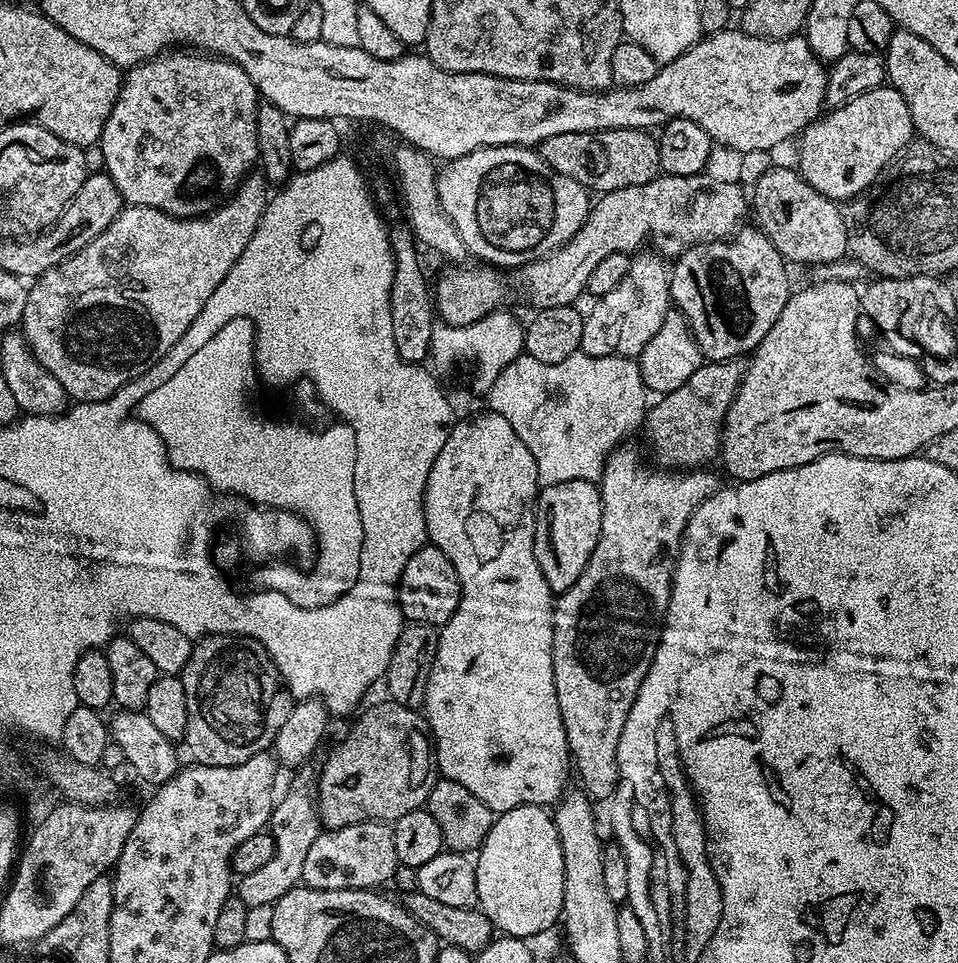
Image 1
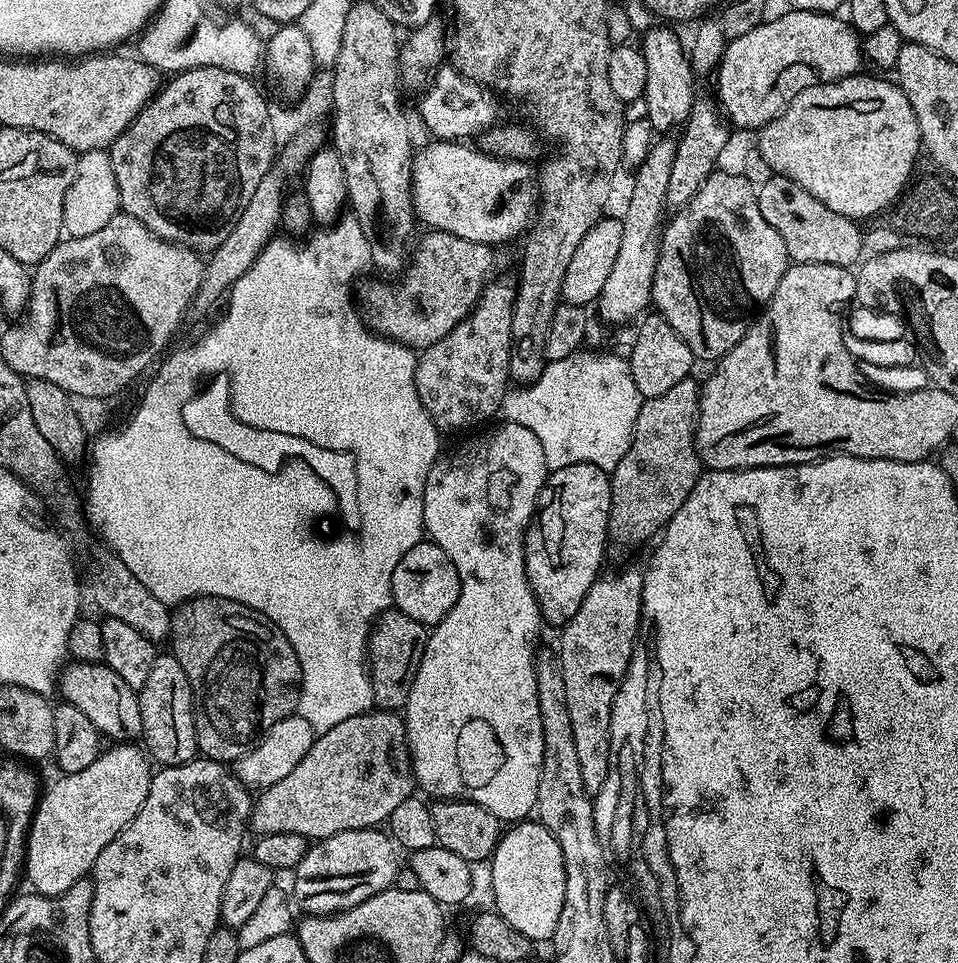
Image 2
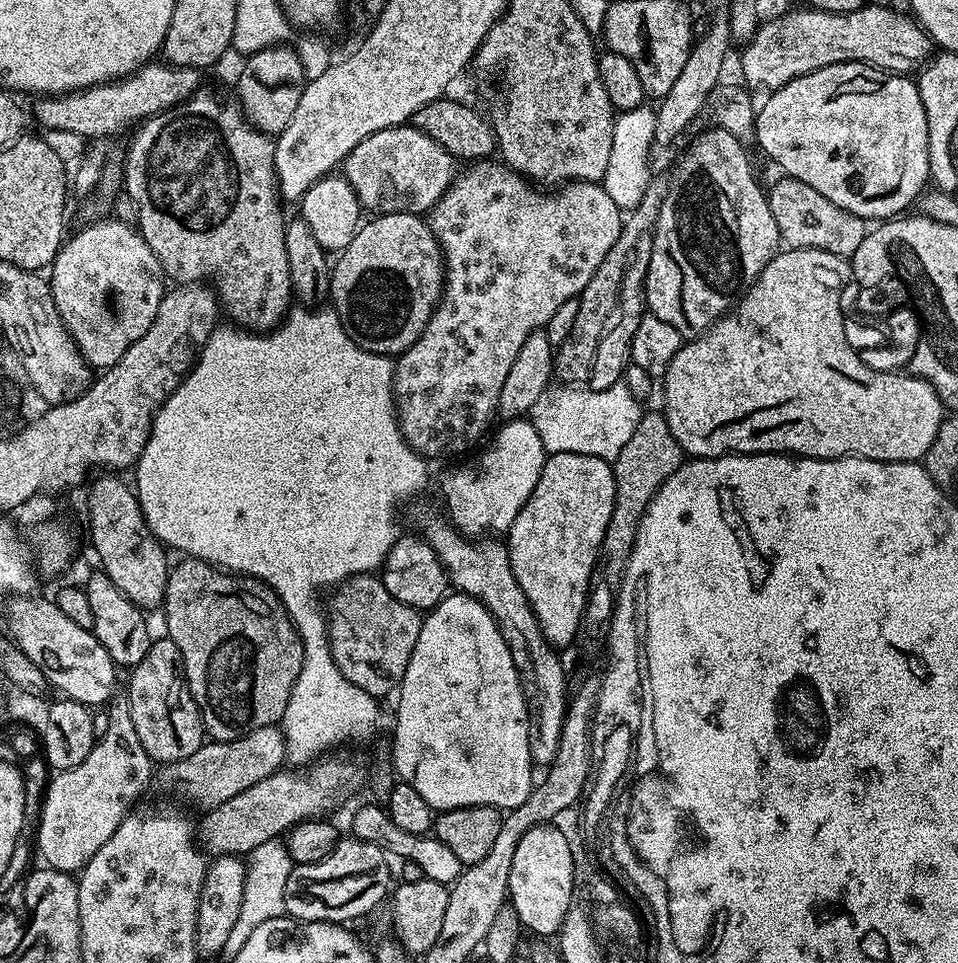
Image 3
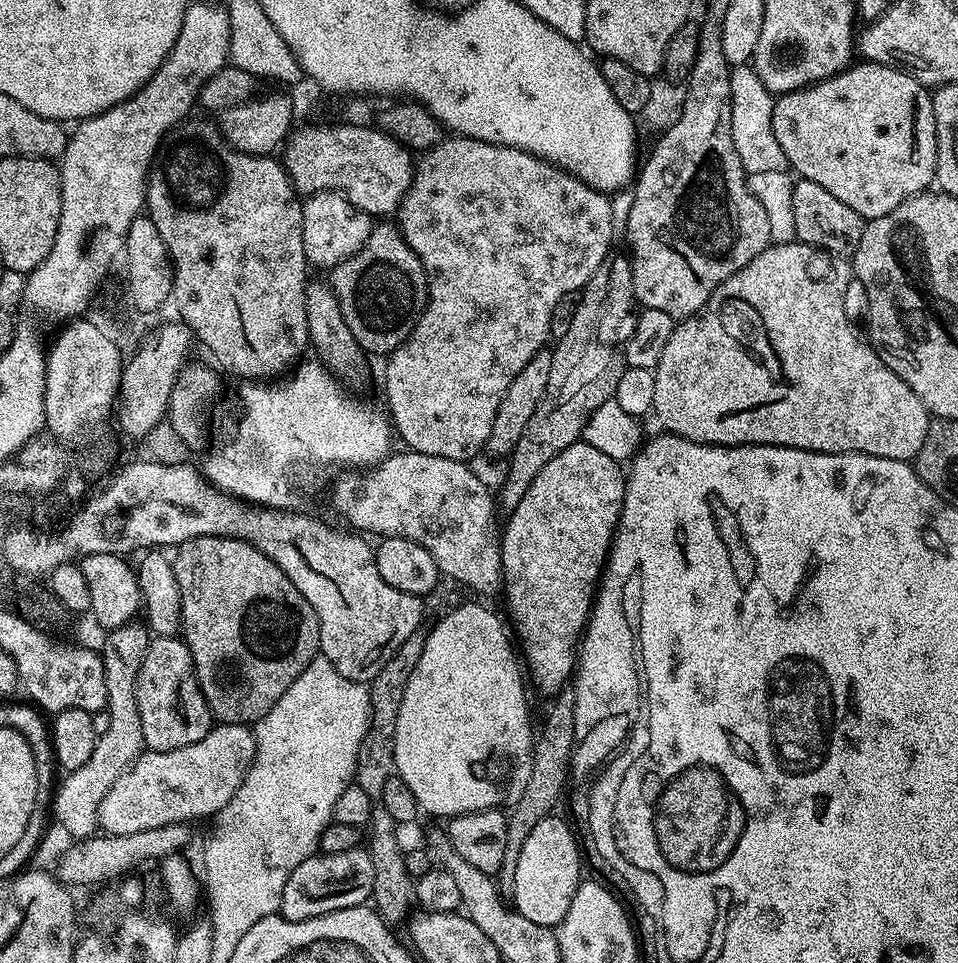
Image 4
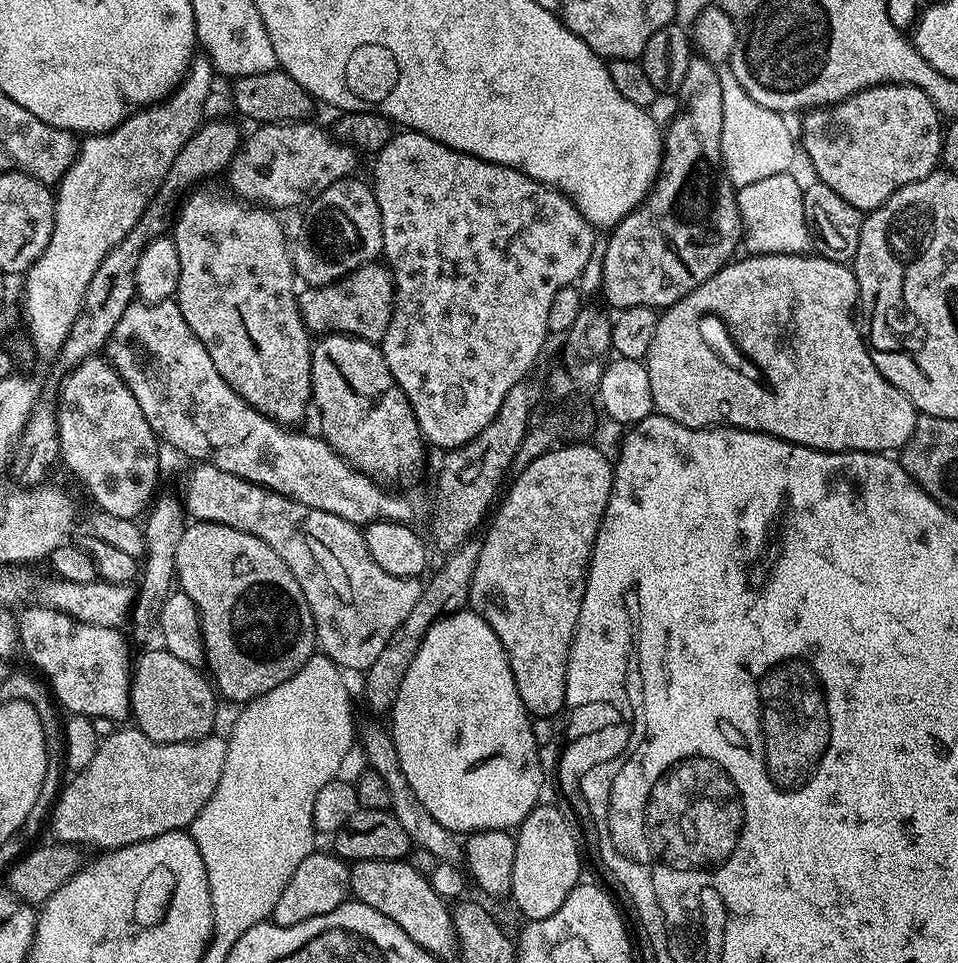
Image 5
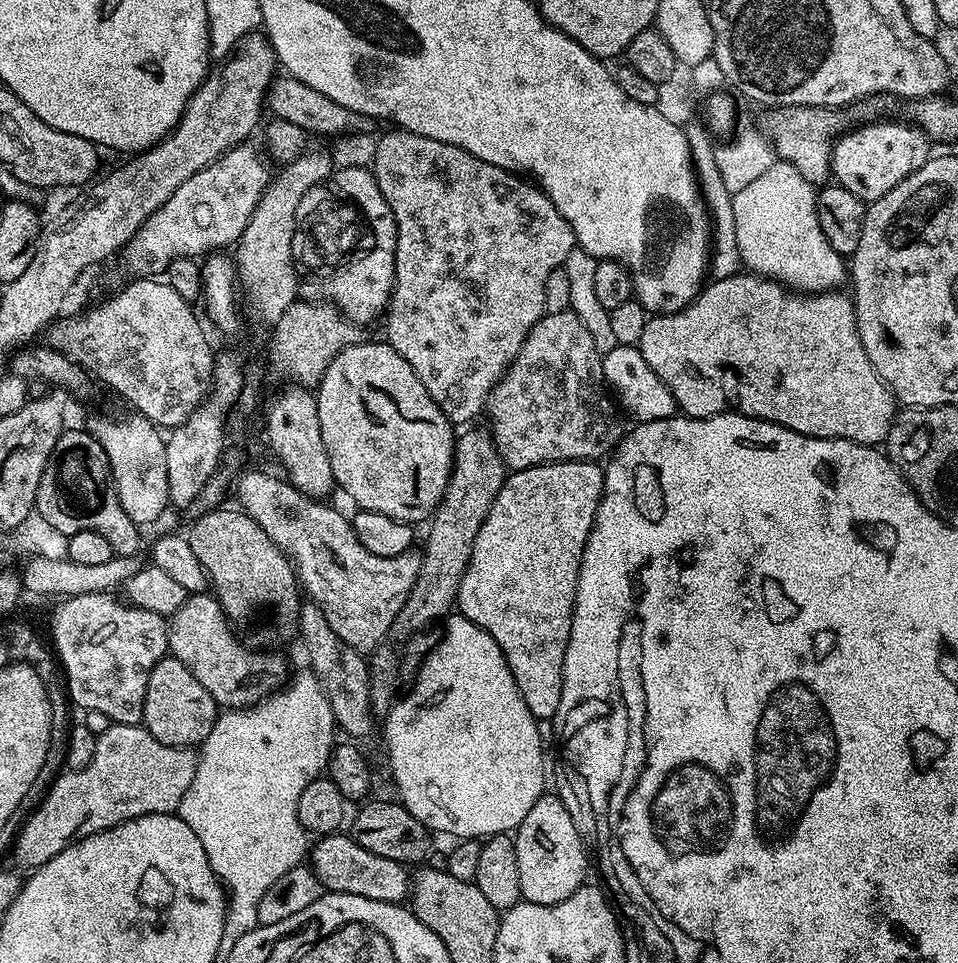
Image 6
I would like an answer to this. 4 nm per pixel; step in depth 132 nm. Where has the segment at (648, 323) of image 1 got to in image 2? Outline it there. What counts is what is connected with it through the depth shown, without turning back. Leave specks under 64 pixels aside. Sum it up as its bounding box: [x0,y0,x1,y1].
[598,139,676,324]

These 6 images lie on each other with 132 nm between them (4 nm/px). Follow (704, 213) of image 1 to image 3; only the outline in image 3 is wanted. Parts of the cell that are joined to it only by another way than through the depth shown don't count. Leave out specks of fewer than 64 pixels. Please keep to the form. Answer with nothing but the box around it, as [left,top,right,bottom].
[330,212,444,358]

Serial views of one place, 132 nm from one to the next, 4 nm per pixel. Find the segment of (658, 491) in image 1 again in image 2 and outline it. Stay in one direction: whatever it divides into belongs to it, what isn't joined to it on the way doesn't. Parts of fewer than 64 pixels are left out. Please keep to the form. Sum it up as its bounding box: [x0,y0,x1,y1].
[558,567,643,794]

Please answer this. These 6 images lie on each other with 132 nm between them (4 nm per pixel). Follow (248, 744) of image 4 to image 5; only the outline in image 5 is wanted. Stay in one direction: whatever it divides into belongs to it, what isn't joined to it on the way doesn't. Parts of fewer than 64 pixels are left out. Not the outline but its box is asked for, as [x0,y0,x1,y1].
[50,726,228,850]

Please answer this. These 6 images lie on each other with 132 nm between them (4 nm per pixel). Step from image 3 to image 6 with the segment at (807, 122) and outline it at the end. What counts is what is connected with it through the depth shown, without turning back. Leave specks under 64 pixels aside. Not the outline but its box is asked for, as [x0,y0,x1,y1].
[831,118,930,202]

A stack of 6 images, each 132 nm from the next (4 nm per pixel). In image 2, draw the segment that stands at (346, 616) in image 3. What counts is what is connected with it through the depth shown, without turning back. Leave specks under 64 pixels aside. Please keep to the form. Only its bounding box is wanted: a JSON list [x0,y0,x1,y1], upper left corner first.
[367,610,428,709]

